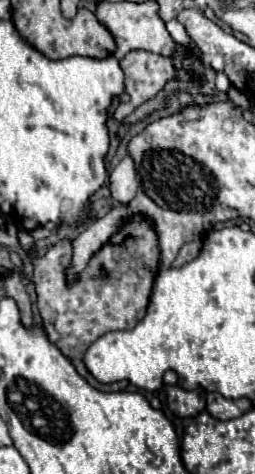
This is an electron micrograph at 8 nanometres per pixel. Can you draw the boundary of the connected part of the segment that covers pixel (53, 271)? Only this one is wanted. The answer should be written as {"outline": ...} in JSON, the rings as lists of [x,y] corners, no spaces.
{"outline":[[[134,215],[122,221],[120,229],[110,237],[100,251],[96,251],[82,275],[74,283],[66,283],[64,271],[70,267],[72,261],[72,241],[62,239],[52,245],[46,255],[38,255],[34,245],[36,241],[28,231],[18,233],[20,247],[26,251],[34,265],[34,285],[38,293],[38,311],[44,321],[44,329],[50,341],[76,365],[78,373],[96,389],[100,391],[124,391],[128,389],[128,381],[116,383],[98,383],[90,371],[84,367],[84,353],[86,349],[104,333],[130,329],[146,315],[148,299],[152,293],[154,277],[158,275],[160,267],[160,251],[158,251],[158,237],[152,223],[144,215]]]}

